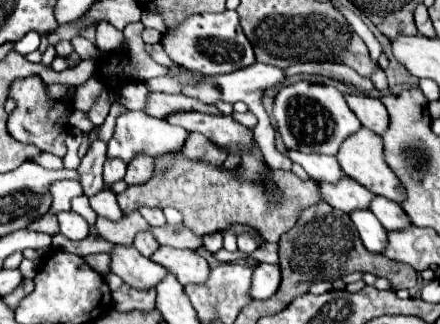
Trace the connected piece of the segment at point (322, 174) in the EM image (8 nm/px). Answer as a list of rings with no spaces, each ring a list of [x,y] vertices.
[[[288,149],[288,157],[292,163],[298,163],[304,167],[304,171],[314,181],[338,181],[342,179],[342,169],[336,161],[336,157],[330,155],[318,155],[318,153],[302,153],[296,149]]]

